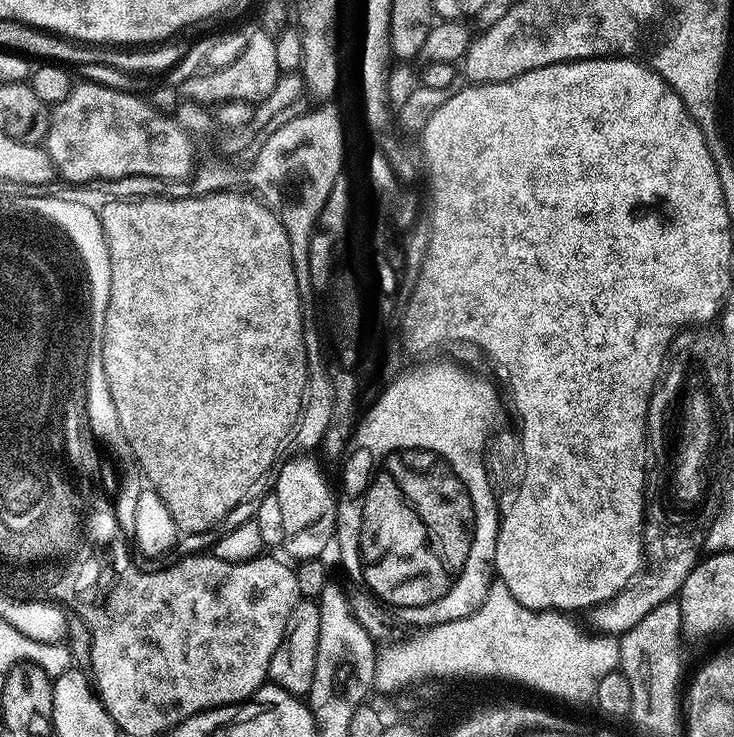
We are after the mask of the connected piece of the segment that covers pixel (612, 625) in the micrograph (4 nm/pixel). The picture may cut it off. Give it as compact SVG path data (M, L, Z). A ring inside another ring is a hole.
M647 519L644 524L642 550L648 554L648 564L637 573L636 577L625 588L611 597L607 604L598 609L597 629L607 635L621 636L633 629L640 620L648 616L656 606L675 599L689 577L690 570L699 563L702 550L699 539L691 542L680 537L661 537L660 527L654 519Z

